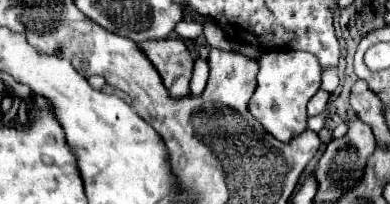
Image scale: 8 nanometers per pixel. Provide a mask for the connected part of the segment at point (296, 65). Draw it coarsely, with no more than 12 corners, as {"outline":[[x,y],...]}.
{"outline":[[303,51],[259,57],[249,111],[279,141],[307,129],[321,87]]}

